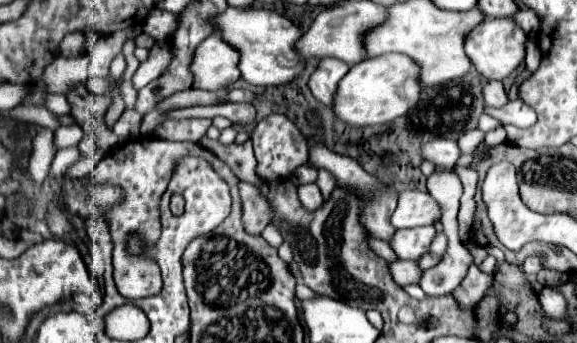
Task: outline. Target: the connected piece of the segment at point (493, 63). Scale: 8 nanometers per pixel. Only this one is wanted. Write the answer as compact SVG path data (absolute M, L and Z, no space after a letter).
M485 18L465 36L465 54L473 68L487 80L503 80L509 76L525 58L527 34L511 18Z

